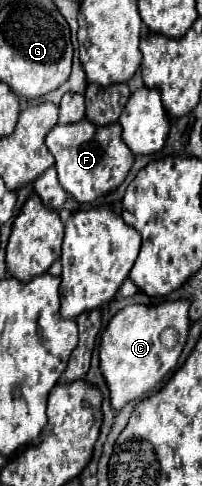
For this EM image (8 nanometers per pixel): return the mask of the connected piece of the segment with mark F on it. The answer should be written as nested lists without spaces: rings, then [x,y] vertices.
[[[83,119],[71,125],[55,125],[45,137],[45,145],[55,157],[55,169],[59,173],[61,187],[79,203],[89,203],[99,195],[115,191],[125,181],[135,161],[135,155],[121,139],[119,123],[99,127]]]

